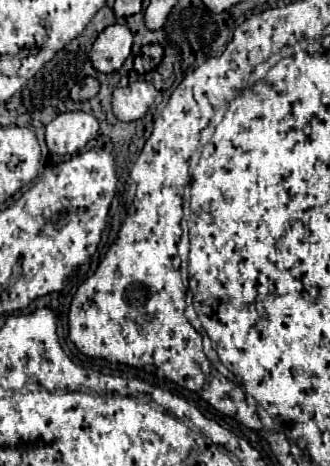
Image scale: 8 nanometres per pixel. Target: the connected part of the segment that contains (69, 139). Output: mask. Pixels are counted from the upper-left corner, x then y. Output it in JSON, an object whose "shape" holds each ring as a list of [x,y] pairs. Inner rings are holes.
{"shape":[[[87,112],[60,113],[45,129],[47,148],[55,154],[75,154],[99,132],[99,122]]]}

